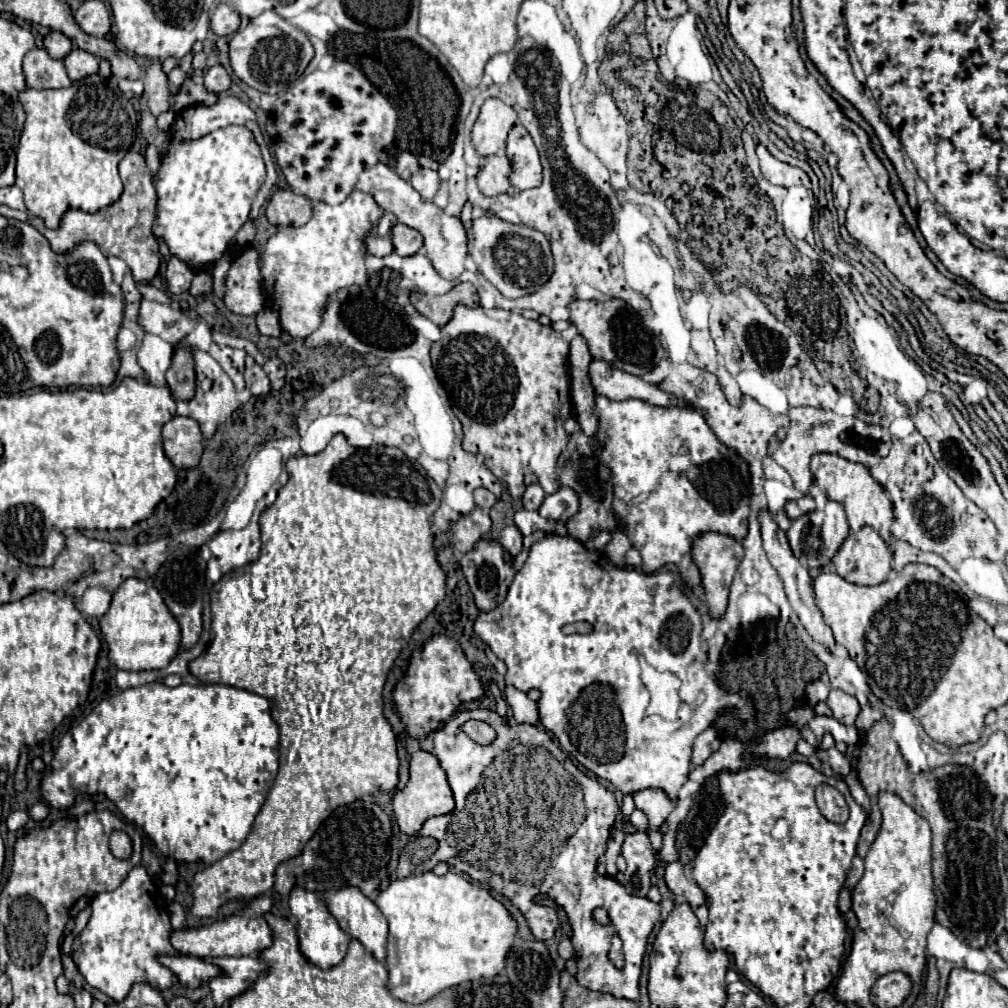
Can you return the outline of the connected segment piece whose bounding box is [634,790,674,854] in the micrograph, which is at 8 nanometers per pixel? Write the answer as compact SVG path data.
M640 790L634 794L634 804L650 820L650 840L654 846L654 854L658 854L662 850L662 834L658 832L658 828L664 822L664 818L674 810L674 802L668 800L666 792Z

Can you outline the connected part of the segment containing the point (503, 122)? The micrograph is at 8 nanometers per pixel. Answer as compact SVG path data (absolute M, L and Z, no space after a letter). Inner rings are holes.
M488 98L478 114L478 120L472 128L472 142L480 156L504 154L506 136L516 124L516 112L512 106L504 104L498 98Z

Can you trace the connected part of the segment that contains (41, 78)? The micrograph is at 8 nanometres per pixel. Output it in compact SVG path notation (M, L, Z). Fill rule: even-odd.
M30 50L24 56L24 74L28 88L68 88L72 80L62 60L54 60L46 50Z

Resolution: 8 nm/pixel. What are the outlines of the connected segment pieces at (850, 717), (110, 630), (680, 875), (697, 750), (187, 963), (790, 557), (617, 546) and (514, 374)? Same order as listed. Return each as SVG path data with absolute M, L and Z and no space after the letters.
M830 690L828 698L826 698L826 704L828 704L828 708L832 710L832 716L838 722L842 722L846 726L854 726L854 720L860 712L860 704L854 696L850 696L842 690Z
M128 578L112 596L108 612L100 620L102 636L108 644L108 660L118 670L160 670L166 668L178 652L180 626L168 612L156 588L138 578Z
M670 862L666 864L666 870L664 870L664 880L666 880L666 886L670 888L670 892L678 898L684 898L692 910L696 910L698 906L702 906L706 902L706 896L704 892L700 890L700 886L686 878L684 874L684 868L680 862Z
M710 726L702 734L698 734L698 738L694 740L694 746L692 746L692 764L694 766L704 764L704 760L712 752L716 752L718 748L720 748L720 738L718 738L716 730Z
M160 956L160 962L178 976L178 982L182 986L190 988L206 984L212 976L220 974L214 964L196 956Z
M764 510L764 516L760 516L760 526L762 526L762 540L764 540L764 550L766 550L766 554L768 554L768 560L770 560L770 564L776 568L778 576L782 578L786 596L788 596L788 600L790 600L794 612L798 614L802 626L804 626L806 632L814 638L814 642L820 642L822 646L828 648L828 652L834 652L836 644L834 644L832 630L824 624L820 612L814 608L816 604L814 604L814 600L812 600L812 588L810 588L810 572L808 572L808 568L806 568L804 564L800 564L800 562L794 558L794 554L792 554L792 550L790 550L790 546L788 546L786 532L782 532L782 530L778 528L778 524L774 522L774 516L772 516L768 510Z
M616 530L616 532L612 534L612 540L606 544L604 554L608 556L608 560L610 560L616 568L622 568L622 566L624 566L624 554L628 552L630 546L632 546L632 544L630 544L628 536L626 536L624 532Z
M464 304L454 308L450 322L444 324L440 332L442 338L432 344L430 358L440 384L448 392L452 412L462 422L462 448L466 452L480 454L496 478L508 484L508 492L514 498L520 498L526 488L522 484L526 472L534 472L538 476L546 494L556 492L558 484L552 482L552 476L556 470L556 460L568 444L564 420L572 412L568 374L570 344L552 326L542 326L536 320L528 320L520 312L508 312L502 308L486 310L480 306L468 308Z

